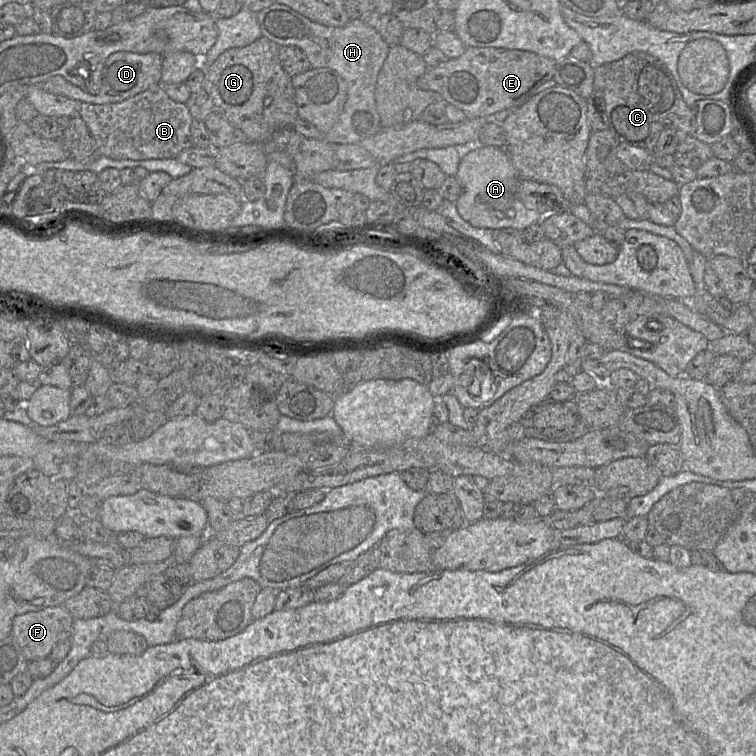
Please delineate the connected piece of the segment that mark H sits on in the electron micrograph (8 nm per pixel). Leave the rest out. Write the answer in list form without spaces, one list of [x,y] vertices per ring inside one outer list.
[[[273,3],[256,15],[262,36],[279,46],[300,48],[306,54],[311,68],[332,69],[345,81],[347,99],[344,109],[330,131],[323,135],[326,141],[333,144],[358,144],[382,129],[376,108],[375,88],[390,45],[383,40],[377,29],[362,19],[351,19],[343,27],[321,25],[280,3]]]

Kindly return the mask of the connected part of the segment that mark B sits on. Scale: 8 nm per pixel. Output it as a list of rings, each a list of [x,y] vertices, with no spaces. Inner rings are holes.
[[[160,83],[119,103],[82,103],[78,115],[87,125],[98,154],[111,159],[138,161],[176,158],[183,150],[192,147],[192,115],[185,103],[170,99]]]

